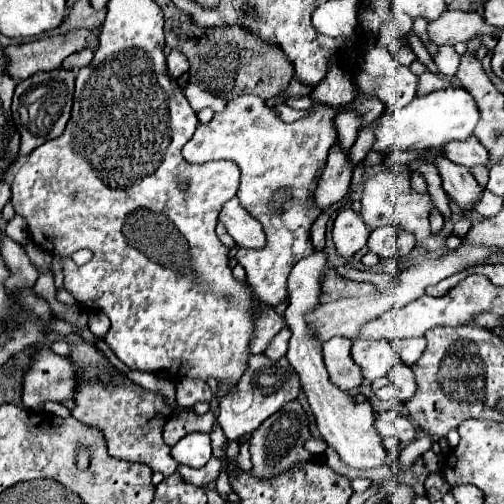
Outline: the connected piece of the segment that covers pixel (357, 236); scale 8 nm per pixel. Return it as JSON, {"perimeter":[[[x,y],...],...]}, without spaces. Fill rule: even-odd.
{"perimeter":[[[342,209],[338,217],[334,219],[332,239],[334,239],[338,255],[344,259],[352,259],[366,245],[368,235],[370,231],[366,223],[352,209]]]}

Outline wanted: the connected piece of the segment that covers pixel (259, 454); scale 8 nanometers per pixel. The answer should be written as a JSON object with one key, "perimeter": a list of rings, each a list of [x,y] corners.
{"perimeter":[[[298,401],[286,403],[278,413],[270,415],[254,433],[250,439],[250,455],[252,455],[252,475],[258,475],[260,479],[280,475],[288,469],[292,469],[300,461],[310,461],[310,453],[302,447],[304,441],[310,439],[308,431],[308,419],[304,409]]]}

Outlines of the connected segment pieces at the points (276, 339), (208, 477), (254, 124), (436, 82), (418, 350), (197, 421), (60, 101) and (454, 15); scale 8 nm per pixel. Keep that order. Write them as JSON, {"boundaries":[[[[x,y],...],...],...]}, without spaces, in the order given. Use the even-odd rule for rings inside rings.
{"boundaries":[[[[284,327],[278,335],[272,337],[272,341],[268,343],[268,347],[264,349],[264,355],[270,357],[272,361],[278,361],[280,357],[284,357],[288,351],[290,335],[292,335],[292,331],[288,327]]],[[[212,457],[212,459],[210,459],[204,467],[200,467],[200,469],[194,469],[194,467],[188,467],[188,465],[178,465],[178,473],[180,473],[180,477],[182,477],[186,483],[192,483],[192,485],[196,485],[196,487],[204,487],[204,485],[208,485],[208,483],[212,483],[212,481],[218,479],[220,467],[222,467],[222,463]]],[[[242,95],[230,101],[222,113],[216,113],[210,123],[198,123],[194,137],[182,149],[182,155],[189,163],[203,164],[220,159],[232,159],[238,163],[238,199],[244,209],[262,223],[266,245],[262,249],[239,248],[236,261],[246,269],[252,291],[272,307],[288,297],[286,279],[290,269],[314,251],[310,227],[320,211],[314,207],[312,193],[326,165],[328,151],[338,139],[334,125],[336,115],[338,109],[316,101],[310,115],[294,123],[284,123],[276,117],[272,107],[264,105],[262,99]],[[278,189],[290,193],[290,199],[282,203],[282,207],[272,205]]],[[[426,71],[426,73],[418,75],[418,95],[426,95],[426,93],[432,93],[436,89],[444,89],[444,87],[448,87],[448,83],[450,81],[446,77],[440,77],[436,73]]],[[[418,337],[418,339],[402,339],[398,343],[394,343],[394,349],[398,351],[398,355],[402,357],[402,361],[406,365],[412,365],[420,359],[420,355],[426,349],[426,339]]],[[[184,409],[180,411],[178,415],[170,417],[164,425],[164,441],[172,447],[178,439],[182,439],[186,433],[192,433],[192,431],[204,431],[204,433],[210,433],[212,431],[212,425],[214,425],[214,413],[208,411],[204,415],[196,415],[194,409]]],[[[66,69],[36,73],[16,85],[14,101],[12,101],[12,117],[14,117],[16,129],[22,135],[20,157],[28,155],[48,139],[56,139],[58,135],[62,135],[66,121],[70,119],[72,93],[74,93],[74,73]]],[[[444,11],[434,23],[426,27],[428,39],[434,45],[456,45],[460,41],[468,41],[474,35],[488,35],[500,29],[490,27],[484,23],[484,17],[478,13],[464,13],[464,11]]]]}

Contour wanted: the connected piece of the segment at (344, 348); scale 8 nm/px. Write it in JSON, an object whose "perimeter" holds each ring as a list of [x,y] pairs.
{"perimeter":[[[334,337],[322,343],[322,357],[330,381],[342,391],[352,391],[362,383],[362,371],[350,357],[350,345],[352,341],[342,337]]]}

